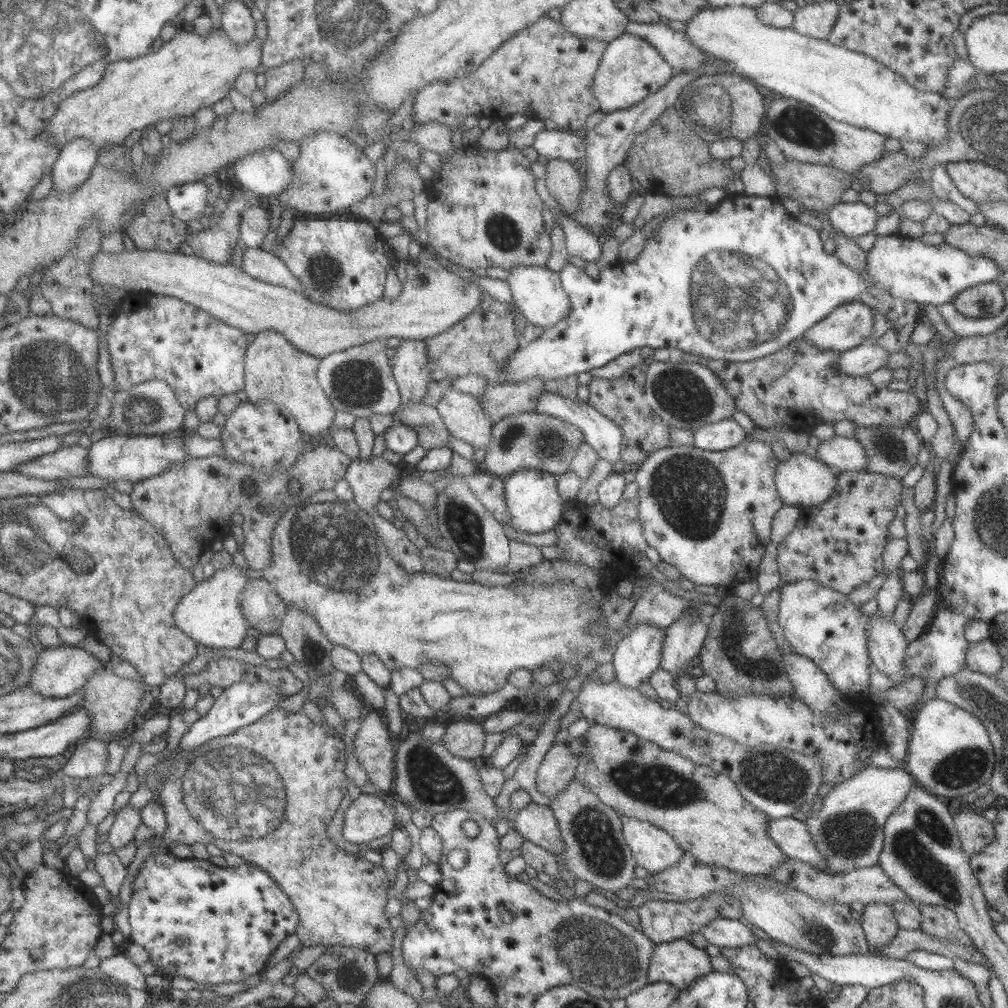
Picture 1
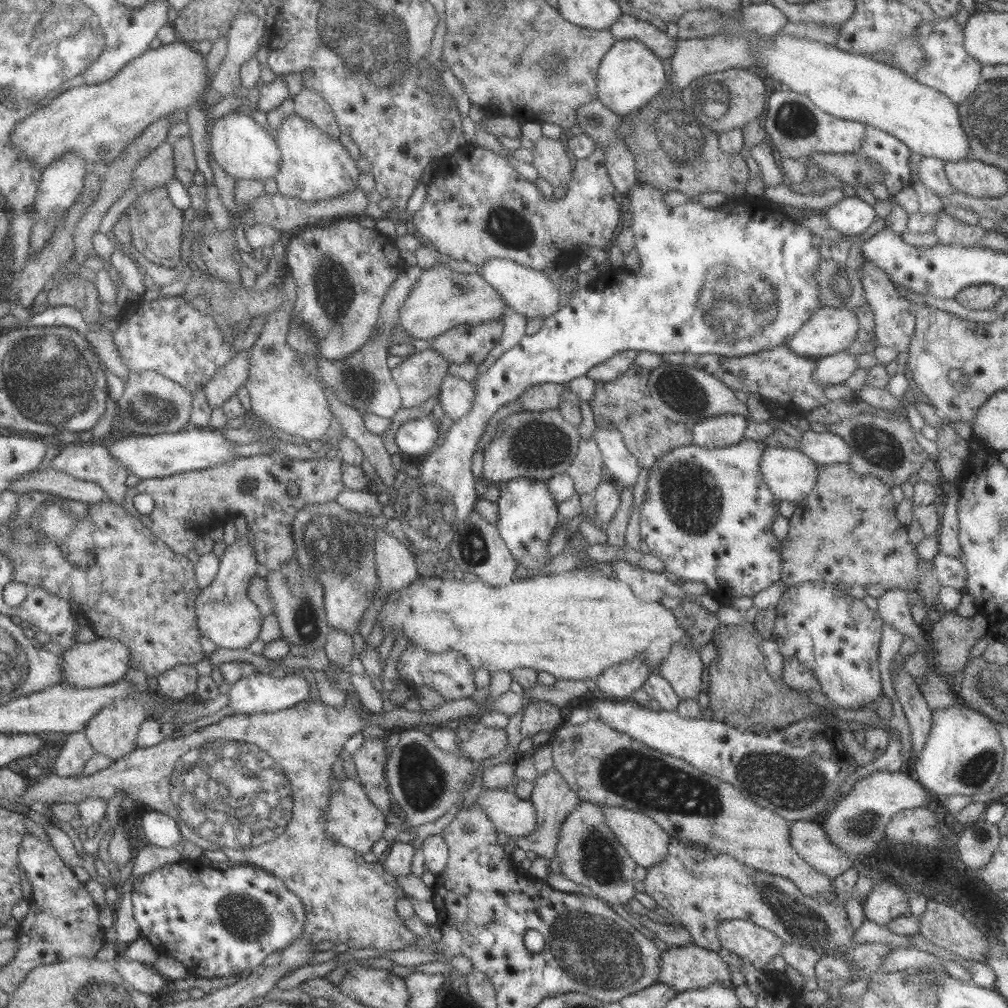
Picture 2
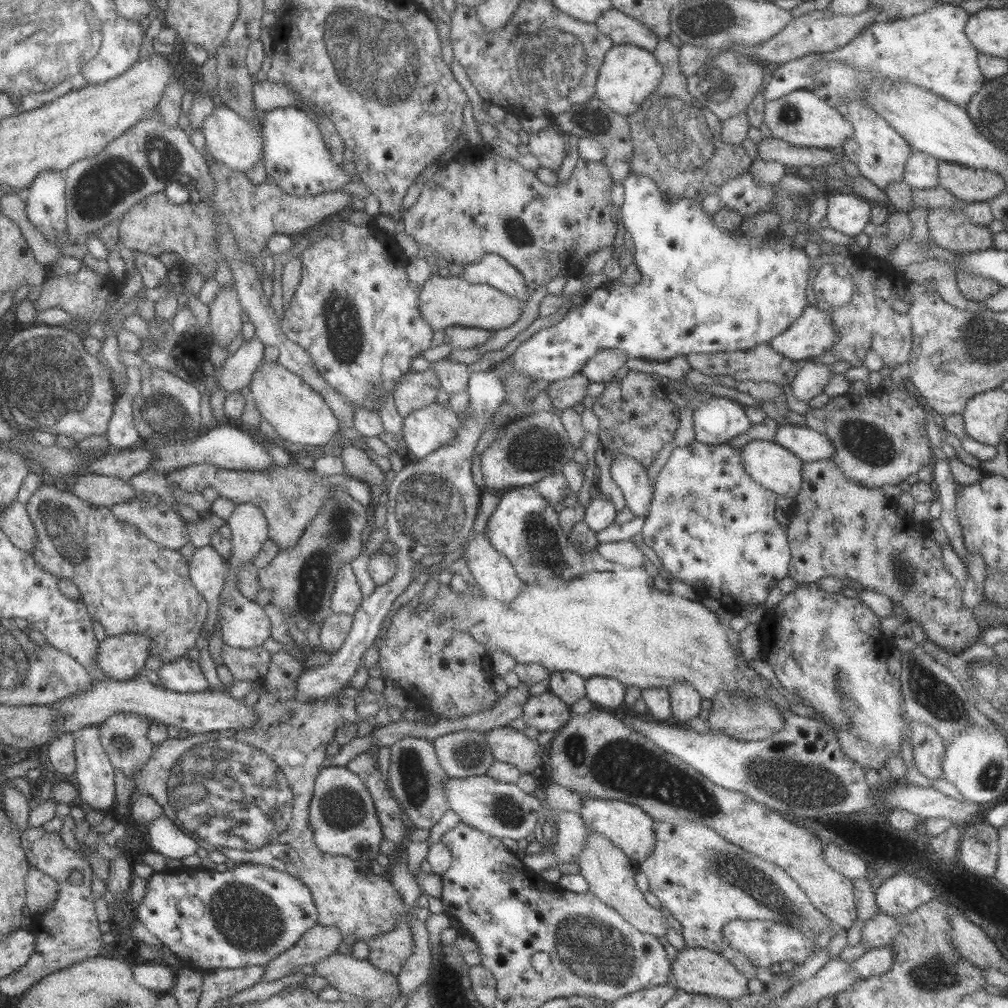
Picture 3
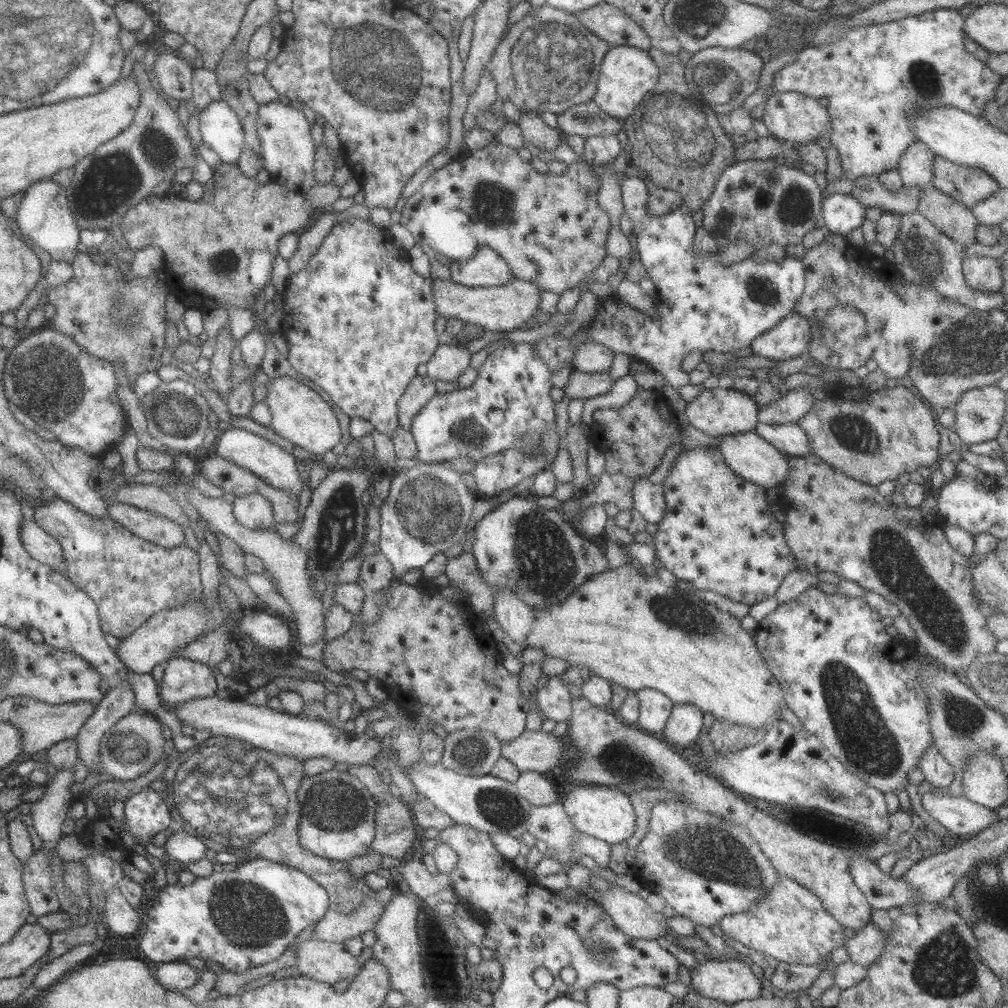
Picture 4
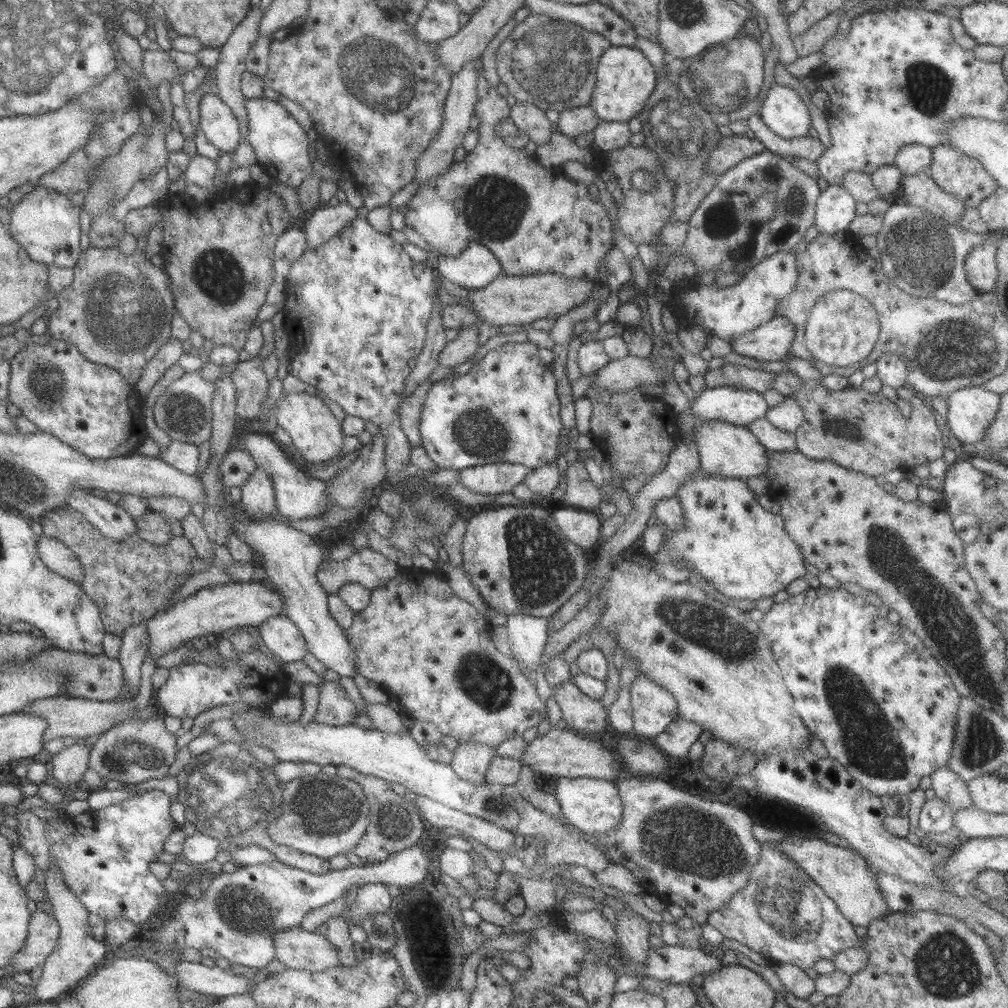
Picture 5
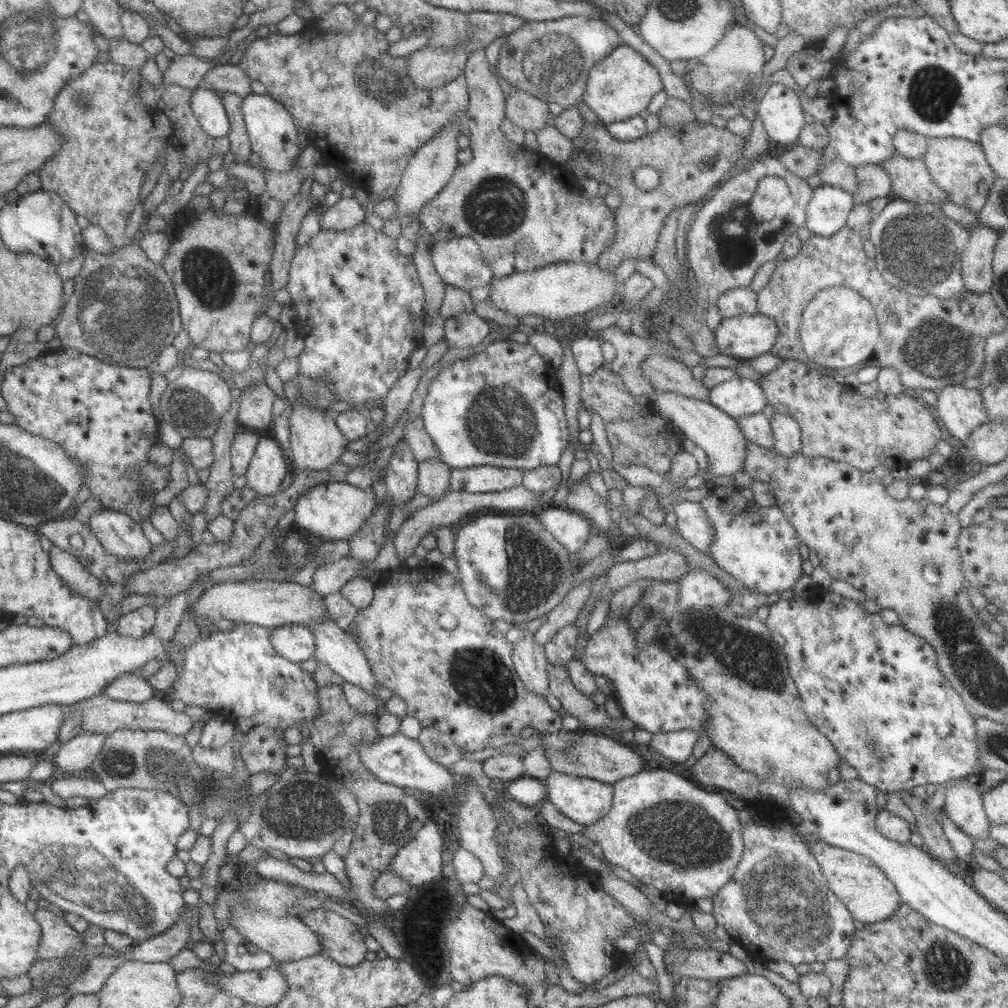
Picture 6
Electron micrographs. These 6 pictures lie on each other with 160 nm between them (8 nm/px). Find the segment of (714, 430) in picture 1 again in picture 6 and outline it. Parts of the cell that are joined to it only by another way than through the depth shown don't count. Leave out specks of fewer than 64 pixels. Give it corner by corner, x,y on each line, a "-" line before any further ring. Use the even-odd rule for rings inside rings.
740,376
710,388
705,401
734,419
761,413
761,409
766,404
760,384

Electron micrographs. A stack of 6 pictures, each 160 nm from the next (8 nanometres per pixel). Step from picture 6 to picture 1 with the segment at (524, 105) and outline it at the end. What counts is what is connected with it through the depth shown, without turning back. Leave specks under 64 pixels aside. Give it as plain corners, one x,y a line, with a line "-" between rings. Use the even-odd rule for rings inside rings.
562,159
547,160
542,179
548,188
548,193
559,204
562,212
568,216
573,215
573,212
578,210
584,182
571,162

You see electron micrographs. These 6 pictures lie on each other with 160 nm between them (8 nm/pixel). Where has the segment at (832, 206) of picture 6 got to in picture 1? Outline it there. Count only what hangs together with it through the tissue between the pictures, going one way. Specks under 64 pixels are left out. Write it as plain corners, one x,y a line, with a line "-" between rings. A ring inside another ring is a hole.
839,201
823,218
827,224
831,224
842,235
853,238
871,232
875,228
879,215
873,207
861,201
853,203

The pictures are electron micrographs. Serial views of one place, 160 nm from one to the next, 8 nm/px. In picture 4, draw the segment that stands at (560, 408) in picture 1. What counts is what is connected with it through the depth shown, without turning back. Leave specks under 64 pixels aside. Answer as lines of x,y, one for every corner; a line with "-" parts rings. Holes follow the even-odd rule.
639,475
630,484
632,508
649,524
657,524
663,520
665,501
663,501
662,485
653,484
646,475

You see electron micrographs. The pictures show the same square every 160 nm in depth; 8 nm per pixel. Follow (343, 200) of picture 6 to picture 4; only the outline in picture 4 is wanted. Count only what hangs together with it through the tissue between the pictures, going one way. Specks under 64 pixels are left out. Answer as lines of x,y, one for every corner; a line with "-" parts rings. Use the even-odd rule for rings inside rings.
327,209
322,213
315,223
304,233
298,236
298,243
295,252
291,258
288,258
288,272
299,272
305,268
311,255
319,248
323,237
331,230
335,224
337,211

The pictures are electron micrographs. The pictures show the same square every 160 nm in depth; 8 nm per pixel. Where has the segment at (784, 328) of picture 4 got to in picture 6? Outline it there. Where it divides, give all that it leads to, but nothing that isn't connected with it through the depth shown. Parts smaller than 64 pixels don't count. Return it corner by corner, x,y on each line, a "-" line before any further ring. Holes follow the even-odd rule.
756,313
723,318
713,334
718,354
739,360
769,353
777,340
778,328
773,319

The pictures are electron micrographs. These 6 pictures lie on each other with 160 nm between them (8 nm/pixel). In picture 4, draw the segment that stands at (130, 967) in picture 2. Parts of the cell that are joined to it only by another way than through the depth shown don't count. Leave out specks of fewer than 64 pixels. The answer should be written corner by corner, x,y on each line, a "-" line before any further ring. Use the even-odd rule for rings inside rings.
171,961
156,963
150,970
150,975
154,976
159,985
167,991
176,990
181,992
185,988
190,988
197,984
199,972
184,961

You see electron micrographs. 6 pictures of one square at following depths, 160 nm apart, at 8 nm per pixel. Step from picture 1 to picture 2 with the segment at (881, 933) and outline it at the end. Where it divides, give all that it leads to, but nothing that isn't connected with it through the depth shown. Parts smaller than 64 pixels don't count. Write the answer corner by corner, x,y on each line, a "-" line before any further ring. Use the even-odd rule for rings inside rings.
893,882
874,885
862,904
864,918
879,926
887,926
898,916
909,916
907,897
899,886

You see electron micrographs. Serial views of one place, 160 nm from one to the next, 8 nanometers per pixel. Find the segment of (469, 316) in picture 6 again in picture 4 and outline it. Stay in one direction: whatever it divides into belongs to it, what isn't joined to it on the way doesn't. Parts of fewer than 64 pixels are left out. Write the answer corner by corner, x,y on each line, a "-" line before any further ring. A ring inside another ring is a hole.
440,343
426,364
426,375
433,381
456,381
469,367
469,351
465,347
457,347

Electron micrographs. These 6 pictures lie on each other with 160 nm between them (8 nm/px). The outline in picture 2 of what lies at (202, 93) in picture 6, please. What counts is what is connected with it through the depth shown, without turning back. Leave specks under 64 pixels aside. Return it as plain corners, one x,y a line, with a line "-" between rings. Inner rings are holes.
247,112
225,114
211,122
208,129
208,156
235,180
274,179
281,163
278,146
267,128
259,126

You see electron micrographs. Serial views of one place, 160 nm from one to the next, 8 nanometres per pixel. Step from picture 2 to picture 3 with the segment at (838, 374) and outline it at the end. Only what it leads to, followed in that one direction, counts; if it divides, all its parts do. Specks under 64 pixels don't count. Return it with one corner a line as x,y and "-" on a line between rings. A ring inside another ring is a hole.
811,360
803,362
790,382
792,394
797,402
804,402
806,406
810,398
822,392
833,375
829,365
812,363

